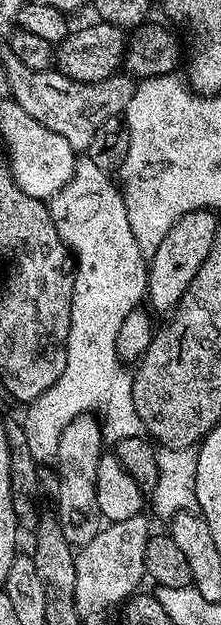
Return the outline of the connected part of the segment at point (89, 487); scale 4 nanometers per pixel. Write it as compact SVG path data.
M91 414L73 418L73 422L69 422L69 426L65 426L65 430L59 436L59 449L55 455L57 465L59 464L59 505L53 509L53 512L61 526L61 534L65 534L65 542L69 542L75 550L93 542L93 538L97 538L101 527L101 517L97 506L97 462L105 452L102 446L105 446L105 441L100 421Z

